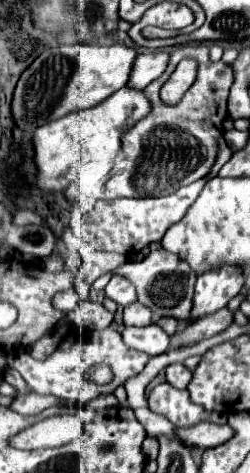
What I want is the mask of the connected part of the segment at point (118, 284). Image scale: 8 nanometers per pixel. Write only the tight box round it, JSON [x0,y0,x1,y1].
[106,277,136,307]

